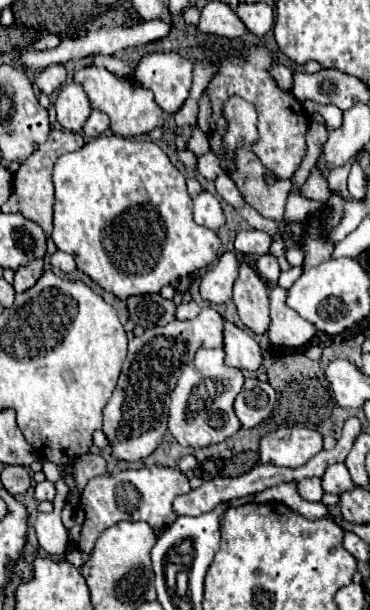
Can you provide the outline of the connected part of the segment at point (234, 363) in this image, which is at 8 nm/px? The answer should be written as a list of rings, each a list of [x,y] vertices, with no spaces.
[[[226,321],[226,325],[228,325],[224,335],[226,365],[242,371],[258,371],[262,365],[262,353],[254,337],[244,329],[238,329],[230,321]]]

